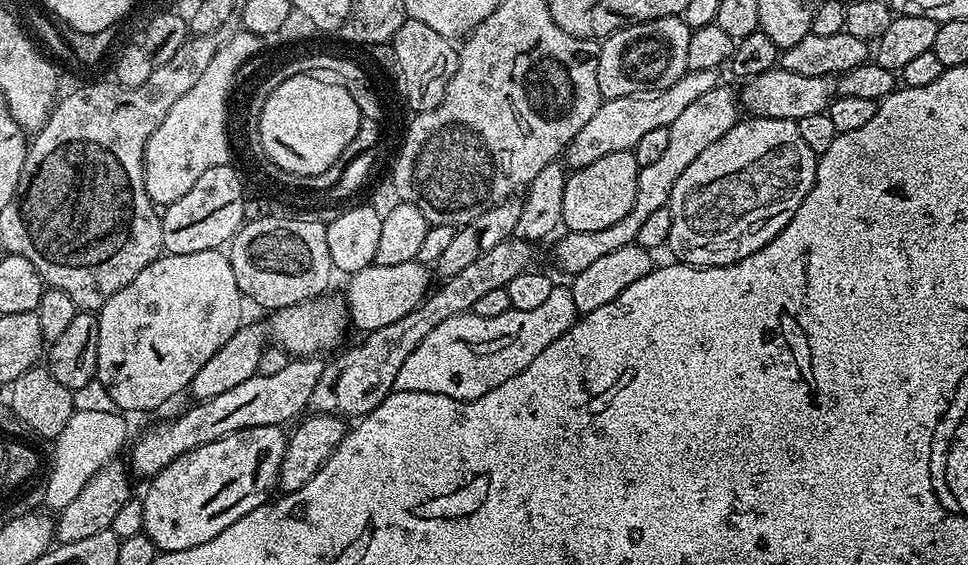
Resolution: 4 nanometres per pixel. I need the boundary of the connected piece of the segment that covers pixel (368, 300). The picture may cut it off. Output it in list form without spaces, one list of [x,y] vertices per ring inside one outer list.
[[[419,260],[402,262],[399,266],[382,266],[372,263],[370,267],[364,268],[361,272],[351,273],[348,280],[348,304],[346,311],[353,329],[357,328],[360,334],[367,334],[374,330],[382,330],[382,326],[390,326],[390,322],[398,322],[398,318],[406,318],[410,310],[414,310],[427,297],[430,291],[428,285],[429,265],[421,264]]]

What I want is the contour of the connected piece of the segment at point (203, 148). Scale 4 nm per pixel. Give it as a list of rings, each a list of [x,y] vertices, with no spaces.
[[[237,30],[232,37],[229,35],[218,54],[214,54],[210,66],[206,66],[202,78],[198,78],[188,93],[182,94],[182,98],[170,106],[170,114],[162,118],[162,126],[150,134],[144,147],[144,185],[153,204],[167,206],[178,202],[178,198],[188,193],[194,182],[206,174],[206,170],[219,166],[220,161],[224,160],[227,153],[224,142],[226,128],[223,125],[225,92],[237,64],[250,60],[252,52],[261,50],[261,37],[243,30]]]

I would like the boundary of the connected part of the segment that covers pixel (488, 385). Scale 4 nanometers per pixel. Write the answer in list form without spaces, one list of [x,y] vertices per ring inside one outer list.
[[[553,286],[546,302],[535,310],[514,310],[498,318],[478,318],[473,312],[446,318],[442,326],[434,326],[418,346],[414,354],[406,358],[398,372],[395,391],[446,394],[455,400],[473,400],[490,394],[494,386],[502,386],[514,374],[522,374],[550,342],[562,338],[566,330],[576,323],[578,313],[574,306],[571,287]]]

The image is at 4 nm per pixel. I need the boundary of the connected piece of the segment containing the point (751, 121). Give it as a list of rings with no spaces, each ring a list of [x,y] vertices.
[[[752,116],[741,119],[729,132],[722,134],[722,138],[718,138],[718,142],[714,142],[714,146],[706,146],[706,150],[702,150],[702,154],[698,154],[698,158],[694,158],[694,162],[690,162],[690,166],[686,166],[682,178],[678,178],[678,182],[674,182],[672,197],[668,199],[668,209],[672,211],[672,217],[670,218],[670,238],[666,245],[667,251],[672,251],[676,255],[673,257],[679,263],[690,264],[694,268],[717,268],[733,264],[762,250],[762,246],[769,244],[788,225],[790,218],[794,218],[798,206],[802,206],[802,198],[806,198],[816,177],[817,159],[817,153],[812,152],[810,146],[806,146],[802,134],[798,134],[796,121],[785,121],[782,118],[770,118],[769,116]]]

